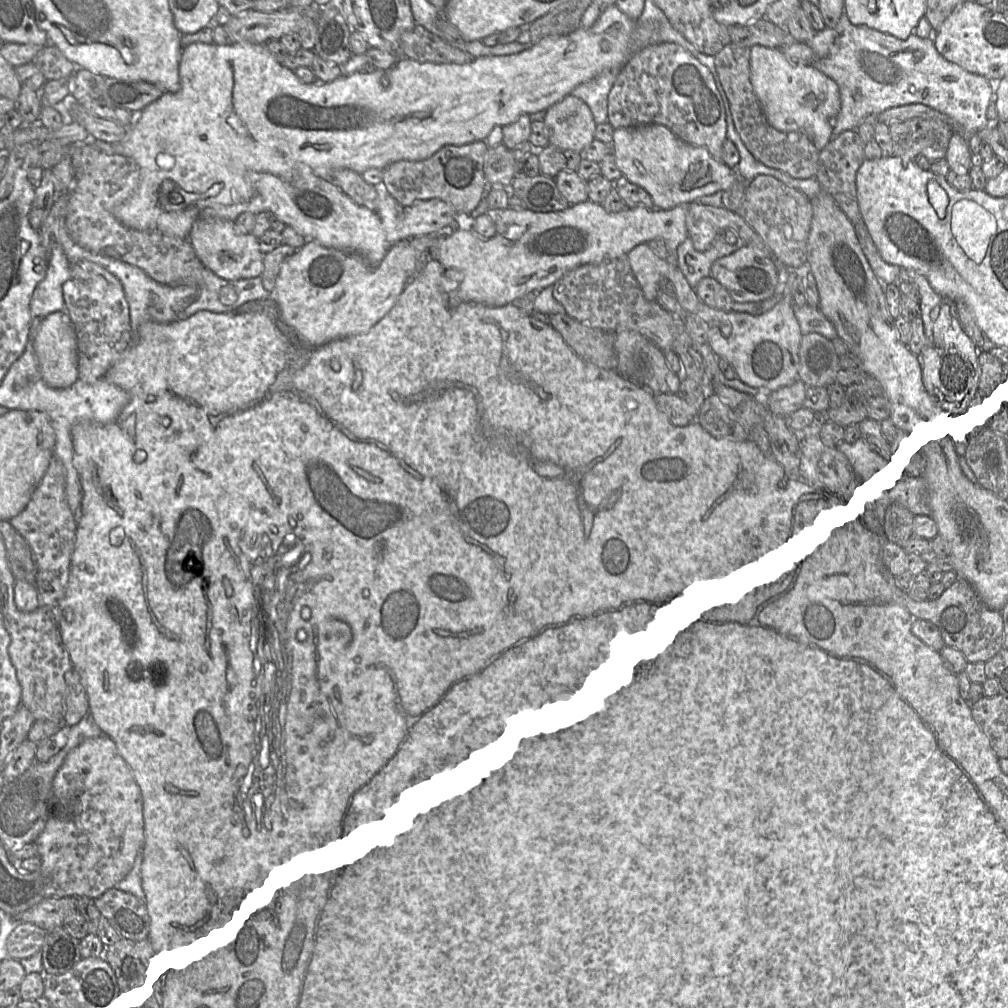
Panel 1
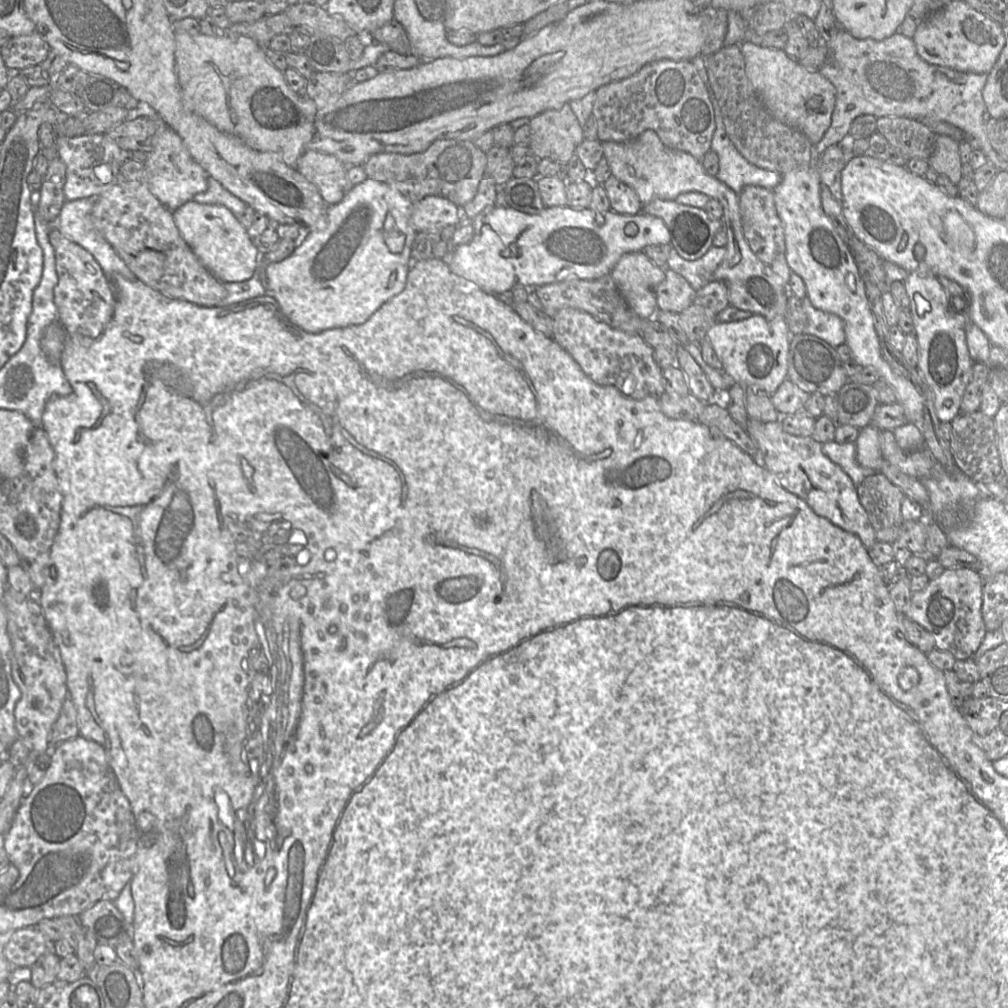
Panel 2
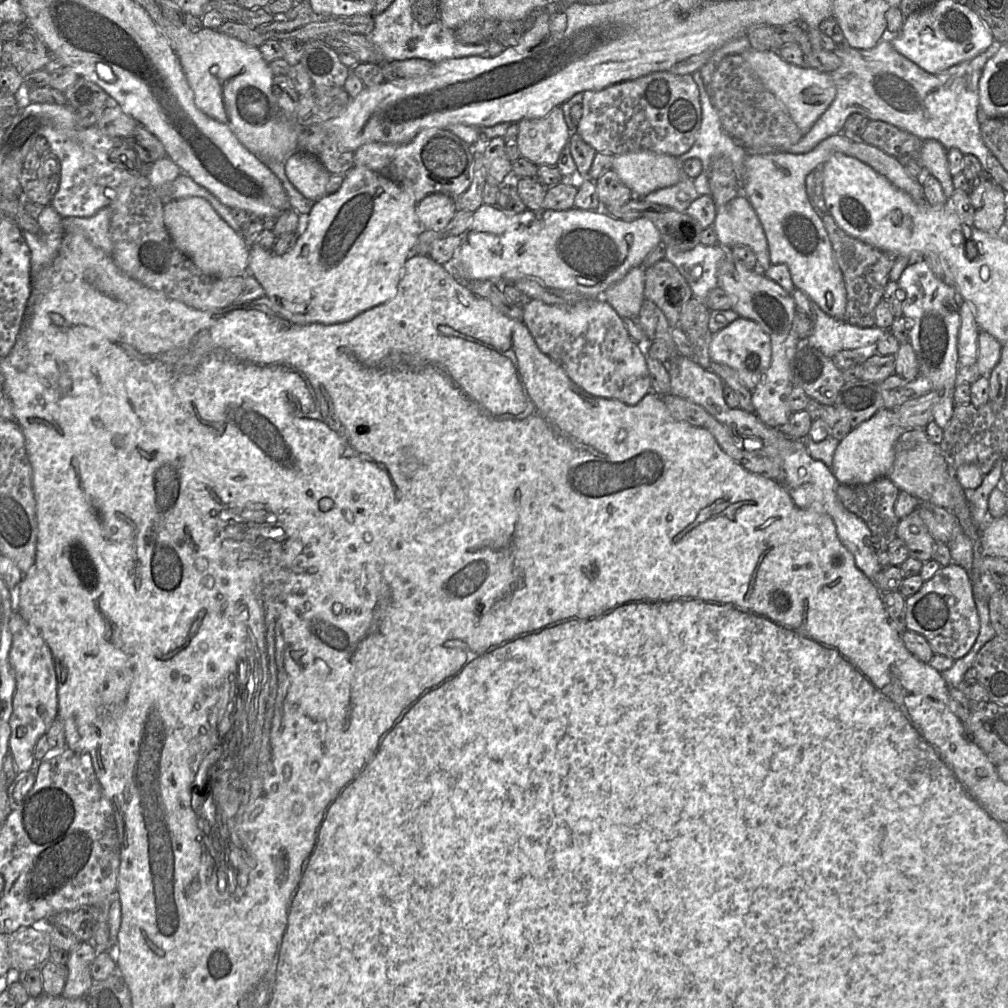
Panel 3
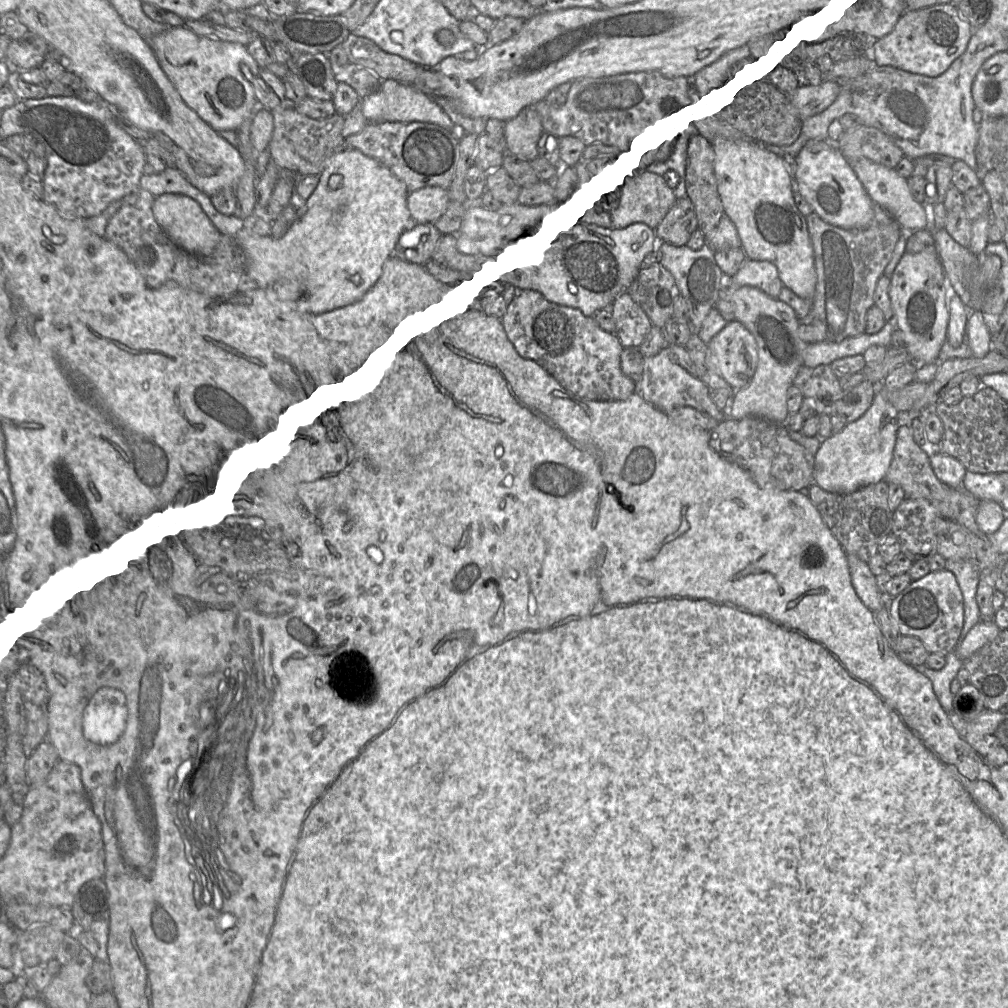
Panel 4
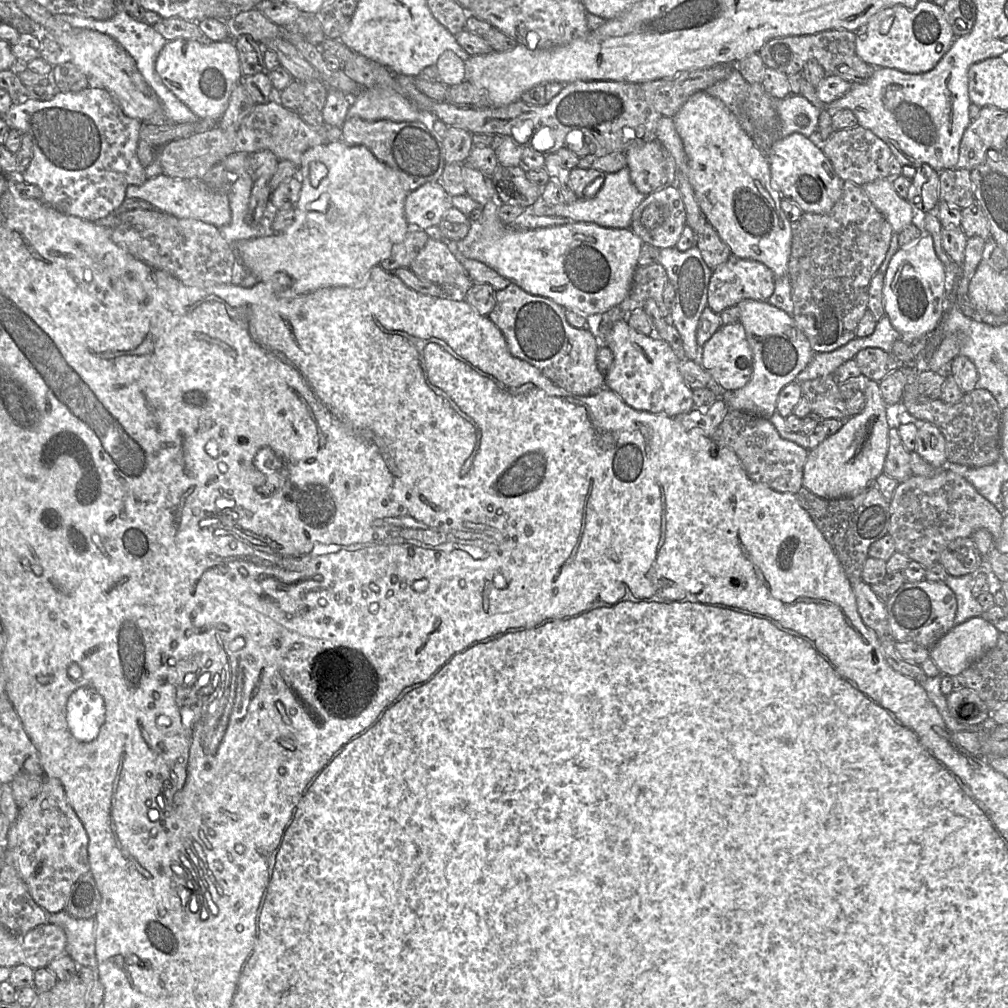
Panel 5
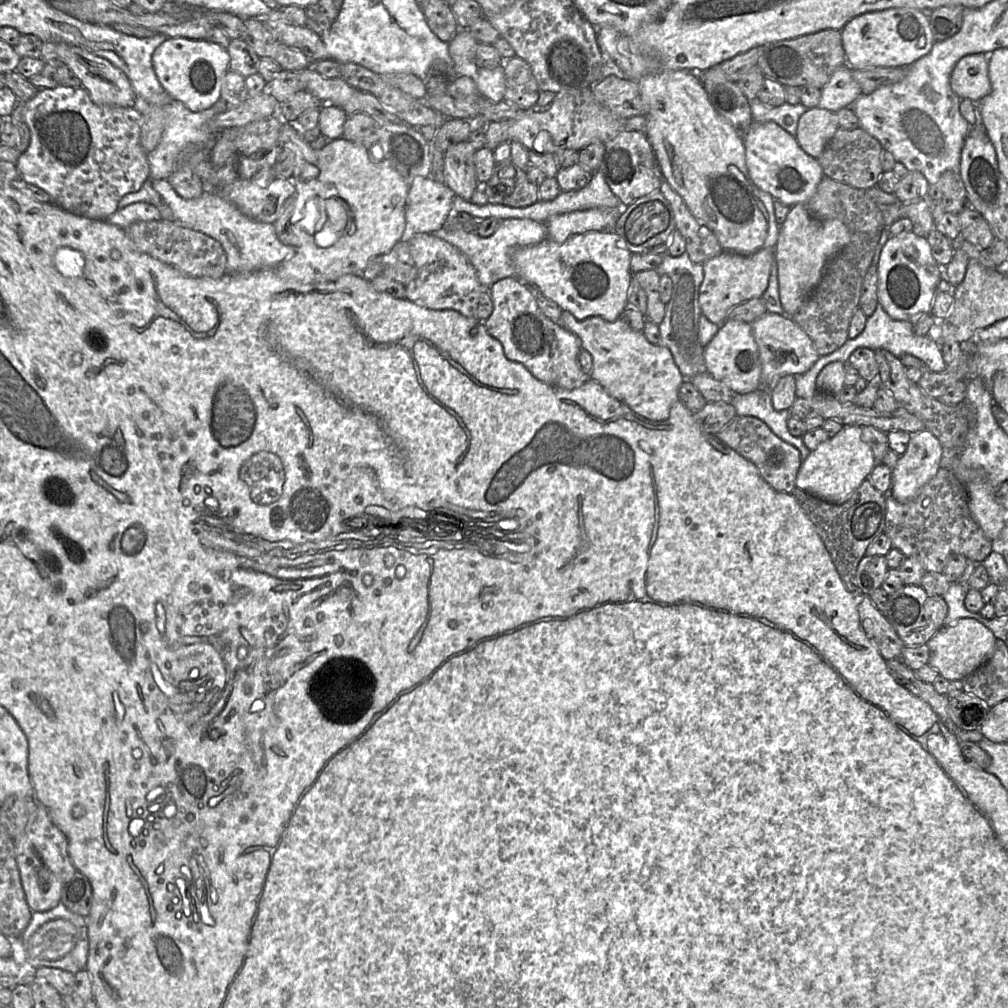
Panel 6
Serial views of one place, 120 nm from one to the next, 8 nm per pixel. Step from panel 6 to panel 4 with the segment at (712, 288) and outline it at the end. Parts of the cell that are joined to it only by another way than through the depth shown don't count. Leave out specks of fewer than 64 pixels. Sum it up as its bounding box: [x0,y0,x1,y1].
[728,259,784,298]

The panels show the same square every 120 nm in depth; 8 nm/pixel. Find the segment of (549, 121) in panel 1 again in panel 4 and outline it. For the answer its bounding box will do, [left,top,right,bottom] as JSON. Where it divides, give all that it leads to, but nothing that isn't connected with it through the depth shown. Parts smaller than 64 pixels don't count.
[505,107,543,163]

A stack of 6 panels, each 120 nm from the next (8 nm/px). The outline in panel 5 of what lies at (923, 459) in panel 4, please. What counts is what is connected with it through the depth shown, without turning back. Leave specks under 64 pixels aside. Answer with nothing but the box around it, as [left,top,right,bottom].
[883,428,914,483]

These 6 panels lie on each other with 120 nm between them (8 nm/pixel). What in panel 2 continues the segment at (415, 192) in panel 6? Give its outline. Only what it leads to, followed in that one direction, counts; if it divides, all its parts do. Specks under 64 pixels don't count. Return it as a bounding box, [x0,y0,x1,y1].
[414,196,460,233]

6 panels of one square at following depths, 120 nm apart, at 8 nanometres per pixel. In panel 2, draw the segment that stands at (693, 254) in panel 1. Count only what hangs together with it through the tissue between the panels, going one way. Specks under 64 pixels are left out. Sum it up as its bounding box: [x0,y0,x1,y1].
[665,246,727,291]

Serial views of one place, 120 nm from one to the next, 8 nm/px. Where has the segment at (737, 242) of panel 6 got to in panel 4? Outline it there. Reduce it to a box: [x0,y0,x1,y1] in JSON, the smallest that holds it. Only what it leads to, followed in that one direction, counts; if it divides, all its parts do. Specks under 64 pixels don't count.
[712,136,816,302]

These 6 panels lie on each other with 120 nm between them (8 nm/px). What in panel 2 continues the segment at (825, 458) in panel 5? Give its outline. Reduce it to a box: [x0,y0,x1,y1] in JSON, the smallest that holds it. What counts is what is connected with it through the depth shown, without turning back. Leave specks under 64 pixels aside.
[854,424,883,472]

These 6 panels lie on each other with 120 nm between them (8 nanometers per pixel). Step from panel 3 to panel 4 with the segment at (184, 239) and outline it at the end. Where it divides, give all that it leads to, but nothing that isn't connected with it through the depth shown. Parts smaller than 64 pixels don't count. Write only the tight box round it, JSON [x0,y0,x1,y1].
[153,194,221,256]

